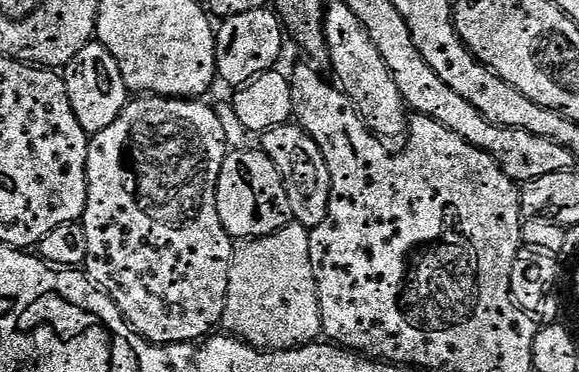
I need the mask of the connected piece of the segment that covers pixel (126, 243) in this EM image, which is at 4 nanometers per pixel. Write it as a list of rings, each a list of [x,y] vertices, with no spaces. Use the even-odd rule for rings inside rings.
[[[138,96],[135,100],[127,101],[120,116],[104,128],[104,132],[90,138],[88,148],[88,164],[86,165],[86,181],[88,182],[88,196],[86,210],[82,213],[80,223],[86,229],[88,238],[88,252],[84,263],[85,273],[89,281],[105,290],[115,304],[119,306],[127,322],[134,327],[135,332],[142,338],[147,338],[155,346],[169,348],[174,343],[197,343],[215,333],[214,329],[222,326],[224,308],[228,300],[228,284],[230,283],[230,269],[234,263],[236,253],[235,239],[220,224],[220,212],[216,212],[216,188],[220,180],[220,168],[224,164],[228,153],[226,133],[217,109],[206,100],[191,100],[188,98],[163,98],[161,96]]]

